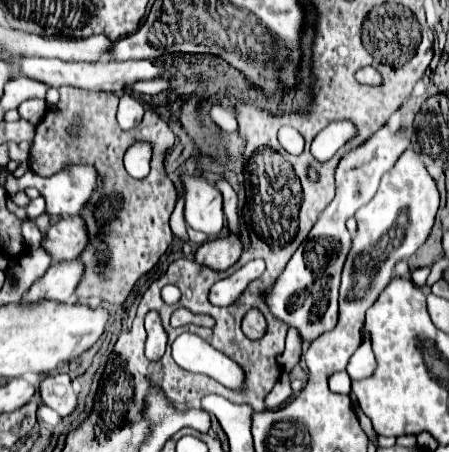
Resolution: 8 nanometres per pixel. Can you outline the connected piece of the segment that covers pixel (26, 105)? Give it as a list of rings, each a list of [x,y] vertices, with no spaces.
[[[28,99],[18,105],[18,113],[28,123],[38,125],[38,121],[42,121],[42,117],[46,115],[46,101],[44,99]]]

